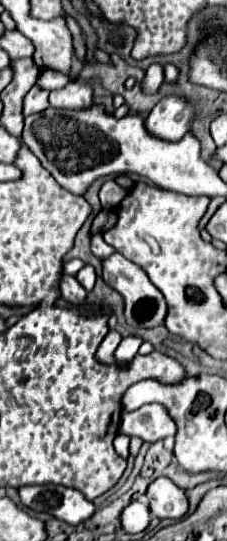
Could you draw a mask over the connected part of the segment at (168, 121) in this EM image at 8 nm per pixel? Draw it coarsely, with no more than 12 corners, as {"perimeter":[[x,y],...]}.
{"perimeter":[[168,96],[144,126],[152,136],[176,142],[190,130],[192,104]]}

